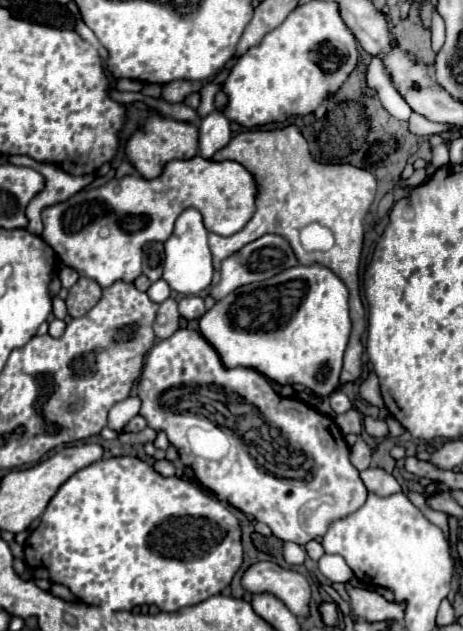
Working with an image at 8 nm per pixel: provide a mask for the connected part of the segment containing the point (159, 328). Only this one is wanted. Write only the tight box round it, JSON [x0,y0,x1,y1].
[152,299,180,339]

